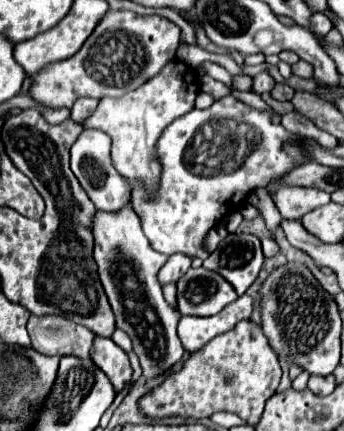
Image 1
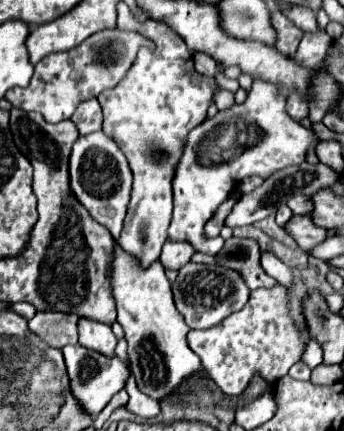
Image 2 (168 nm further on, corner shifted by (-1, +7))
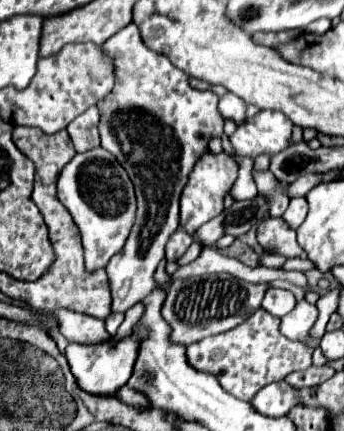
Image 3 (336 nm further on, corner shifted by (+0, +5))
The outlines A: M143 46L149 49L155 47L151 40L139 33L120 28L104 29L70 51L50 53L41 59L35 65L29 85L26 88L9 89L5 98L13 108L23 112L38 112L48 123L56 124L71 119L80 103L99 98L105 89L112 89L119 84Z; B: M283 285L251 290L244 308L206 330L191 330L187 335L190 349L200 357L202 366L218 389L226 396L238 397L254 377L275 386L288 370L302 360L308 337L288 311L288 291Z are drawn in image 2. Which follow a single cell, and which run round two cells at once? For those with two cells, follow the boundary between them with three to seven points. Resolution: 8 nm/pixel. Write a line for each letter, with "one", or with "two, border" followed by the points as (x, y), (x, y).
A: one
B: one

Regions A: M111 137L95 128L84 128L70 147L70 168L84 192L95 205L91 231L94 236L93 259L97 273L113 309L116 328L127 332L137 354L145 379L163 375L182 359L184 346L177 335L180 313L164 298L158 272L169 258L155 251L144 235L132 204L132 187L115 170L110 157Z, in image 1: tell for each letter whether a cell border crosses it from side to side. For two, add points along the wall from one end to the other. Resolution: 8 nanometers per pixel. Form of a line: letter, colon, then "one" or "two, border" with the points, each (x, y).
A: two, border (129, 202), (117, 210), (96, 209)

